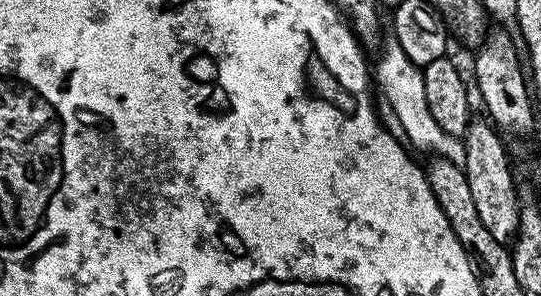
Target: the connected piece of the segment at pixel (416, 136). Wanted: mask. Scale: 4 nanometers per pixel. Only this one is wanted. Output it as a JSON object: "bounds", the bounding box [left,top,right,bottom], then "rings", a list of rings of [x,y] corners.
{"bounds":[373,33,465,166],"rings":[[[391,33],[384,36],[379,55],[381,57],[377,67],[374,66],[373,69],[373,81],[378,90],[380,87],[384,102],[393,107],[393,113],[397,115],[401,123],[402,134],[406,140],[408,142],[411,140],[417,148],[431,153],[427,155],[434,155],[436,158],[462,166],[465,159],[465,147],[460,138],[441,131],[437,119],[433,119],[433,111],[429,111],[429,102],[425,100],[425,79],[422,68],[415,65],[413,59],[405,55],[405,51],[401,51],[401,43],[397,43],[394,34]]]}

